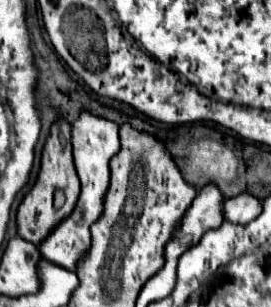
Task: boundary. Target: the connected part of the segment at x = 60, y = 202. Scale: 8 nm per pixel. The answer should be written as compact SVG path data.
M59 121L57 125L51 127L51 135L45 143L37 183L25 195L25 199L21 201L17 209L19 235L33 245L43 243L53 233L55 225L59 225L65 217L73 213L77 199L79 199L79 191L81 191L81 185L79 185L75 165L73 165L73 151L71 151L71 129L65 121Z

